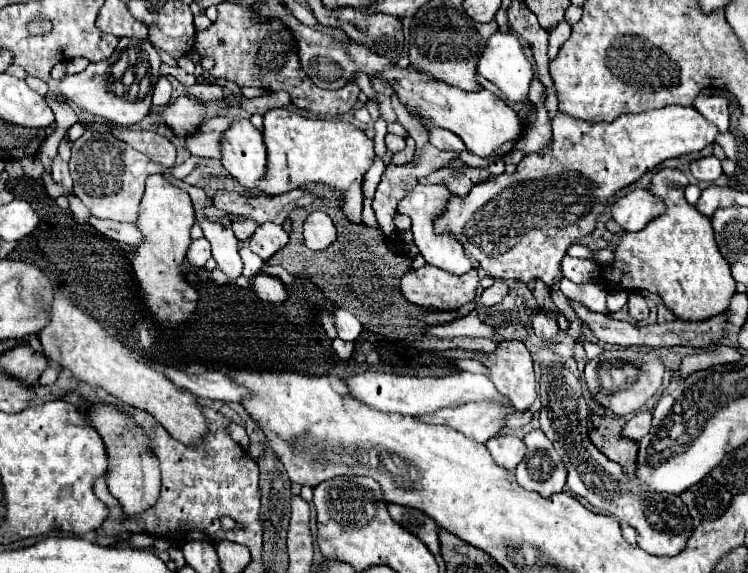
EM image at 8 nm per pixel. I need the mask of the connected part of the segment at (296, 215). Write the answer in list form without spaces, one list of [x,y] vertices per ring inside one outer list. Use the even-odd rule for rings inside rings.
[[[307,185],[303,187],[309,191],[315,201],[307,207],[297,207],[291,211],[291,223],[293,231],[289,233],[289,243],[283,247],[283,251],[277,251],[271,259],[267,259],[267,265],[281,265],[291,275],[313,281],[325,297],[335,305],[351,311],[365,329],[383,335],[387,339],[407,339],[407,337],[423,337],[427,335],[427,325],[421,321],[423,315],[429,313],[445,313],[441,309],[425,309],[415,307],[415,303],[407,301],[401,293],[401,277],[411,269],[411,259],[407,257],[405,245],[399,239],[399,233],[391,233],[389,237],[383,235],[383,231],[367,227],[365,223],[351,223],[345,219],[343,211],[339,209],[339,195],[331,191],[329,187],[319,185]],[[311,211],[325,211],[335,227],[337,227],[337,239],[329,247],[321,251],[313,251],[305,247],[303,241],[303,221]]]

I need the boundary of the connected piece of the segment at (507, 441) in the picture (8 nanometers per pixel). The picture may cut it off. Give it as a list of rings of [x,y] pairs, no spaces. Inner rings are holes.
[[[513,435],[493,437],[493,439],[489,439],[485,443],[485,447],[493,455],[493,459],[501,467],[505,467],[509,471],[513,471],[525,457],[525,443],[523,443],[523,439],[513,437]]]

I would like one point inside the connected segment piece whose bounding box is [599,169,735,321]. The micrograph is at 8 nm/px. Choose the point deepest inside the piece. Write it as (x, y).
(675, 256)

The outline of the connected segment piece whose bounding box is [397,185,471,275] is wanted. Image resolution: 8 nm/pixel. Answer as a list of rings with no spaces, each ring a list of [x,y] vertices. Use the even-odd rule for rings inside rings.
[[[415,185],[415,189],[411,189],[399,201],[397,211],[411,217],[411,221],[413,221],[411,231],[413,231],[415,245],[421,251],[421,255],[425,257],[427,263],[431,263],[439,269],[445,269],[453,275],[463,275],[465,271],[471,269],[471,263],[463,253],[463,245],[459,243],[459,239],[453,233],[441,233],[441,235],[435,233],[435,221],[447,211],[447,199],[449,197],[451,197],[451,191],[447,187],[441,187],[441,185]]]

